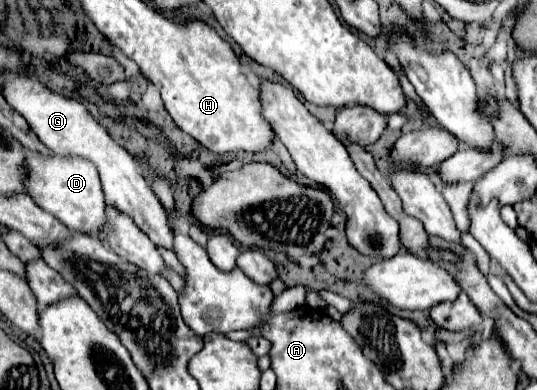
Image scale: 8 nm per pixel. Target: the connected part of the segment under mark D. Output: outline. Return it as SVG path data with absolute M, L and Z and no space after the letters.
M32 152L32 156L28 158L28 166L30 166L32 174L28 174L26 188L28 188L28 194L32 196L32 200L40 208L54 214L68 230L74 230L74 232L98 236L106 228L106 224L108 224L106 200L104 200L104 192L100 188L98 172L90 162L68 158L68 156L44 158L44 156Z

